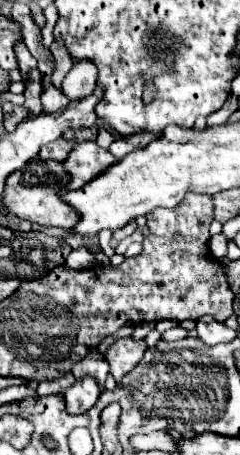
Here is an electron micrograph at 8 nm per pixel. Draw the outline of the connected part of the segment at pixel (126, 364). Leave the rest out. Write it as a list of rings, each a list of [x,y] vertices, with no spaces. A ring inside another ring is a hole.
[[[131,337],[117,339],[109,347],[109,351],[105,353],[105,361],[109,363],[111,375],[115,377],[117,383],[121,383],[123,375],[127,375],[143,359],[145,349],[147,349],[145,341],[133,341]]]

